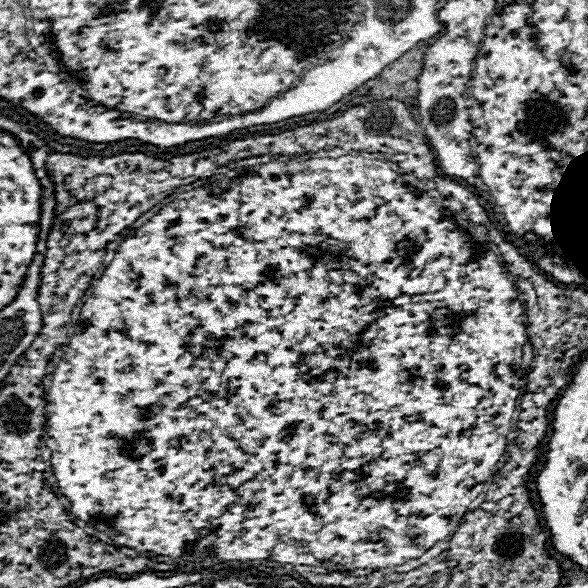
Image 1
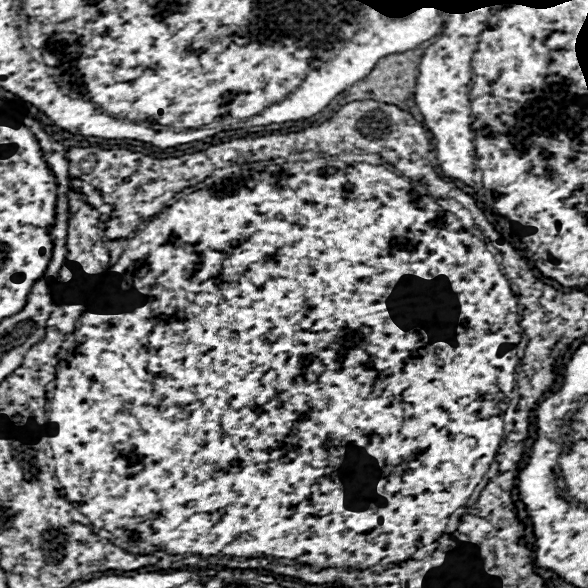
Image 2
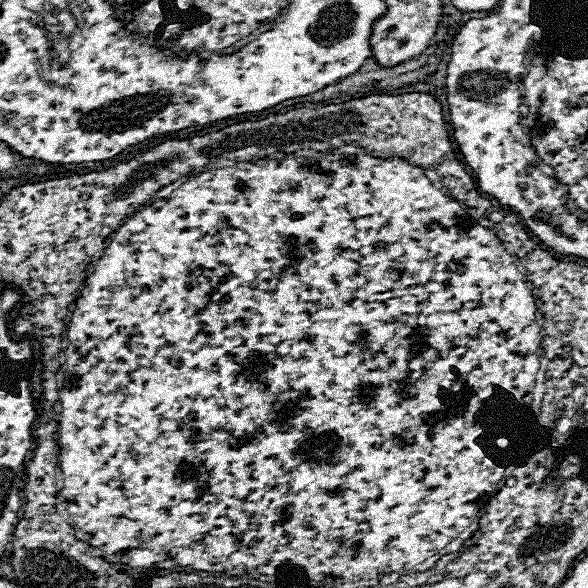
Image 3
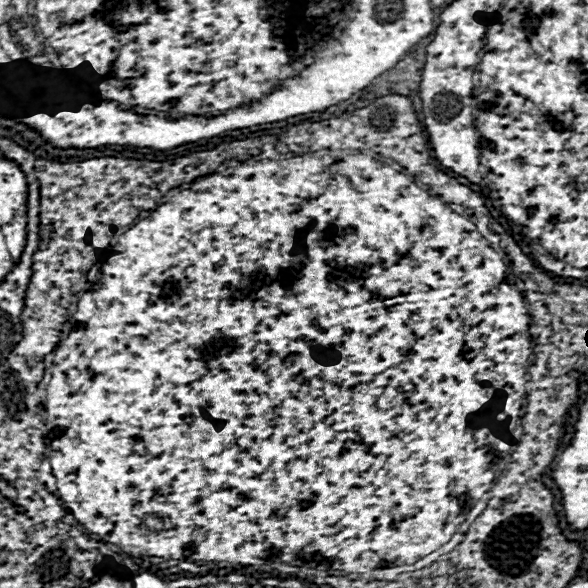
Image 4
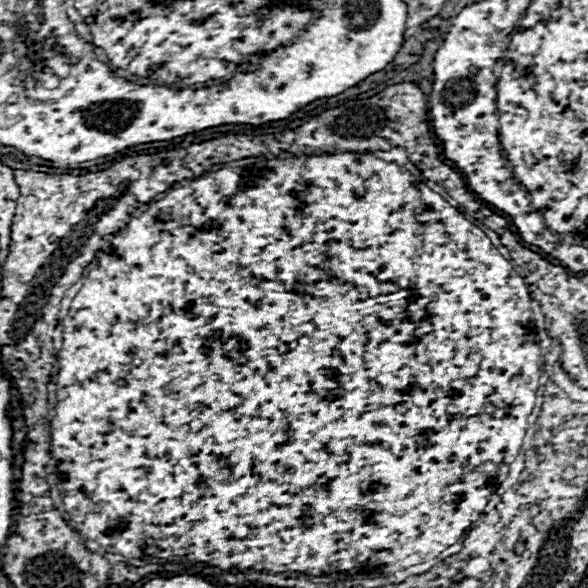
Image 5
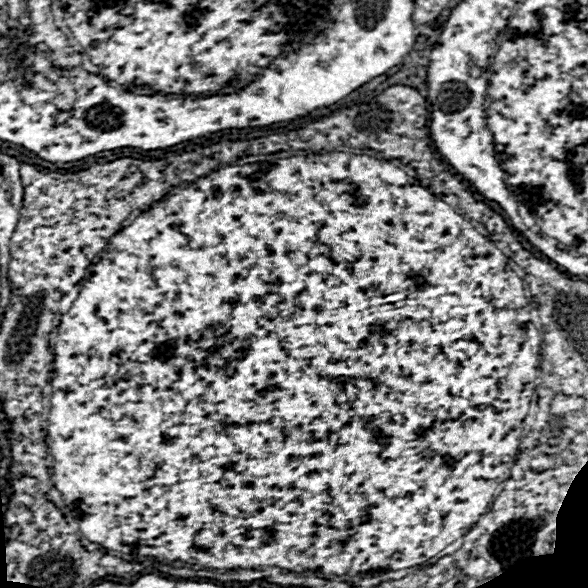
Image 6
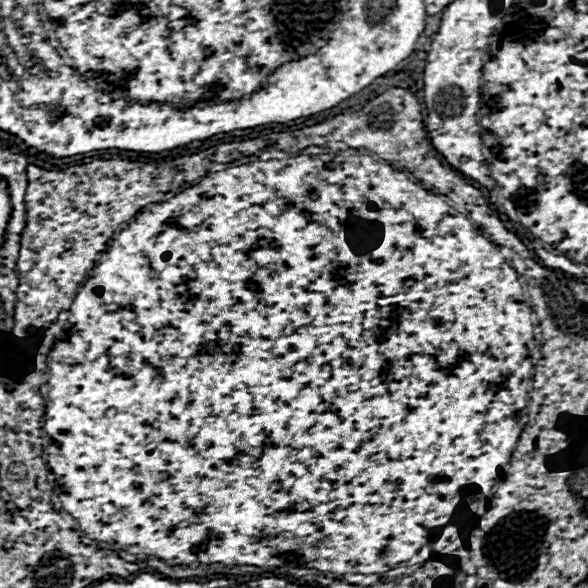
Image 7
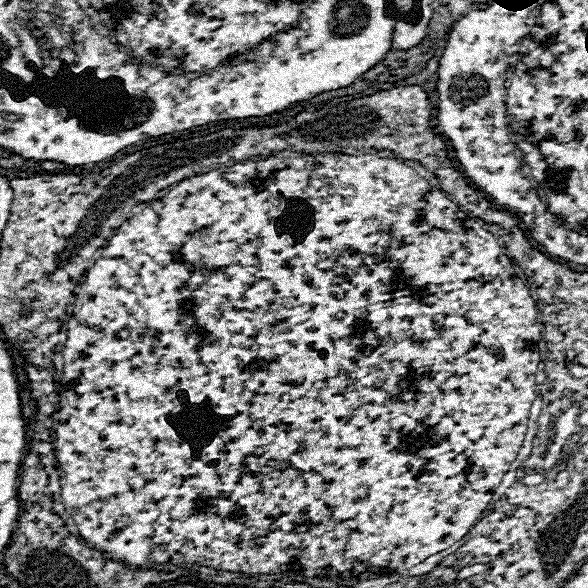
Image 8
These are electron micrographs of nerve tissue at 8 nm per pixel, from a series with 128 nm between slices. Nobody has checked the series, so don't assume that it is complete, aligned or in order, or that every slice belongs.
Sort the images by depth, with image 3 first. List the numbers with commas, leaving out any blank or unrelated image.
3, 8, 5, 6, 7, 4, 1, 2

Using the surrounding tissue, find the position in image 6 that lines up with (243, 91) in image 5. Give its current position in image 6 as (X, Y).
(243, 91)

